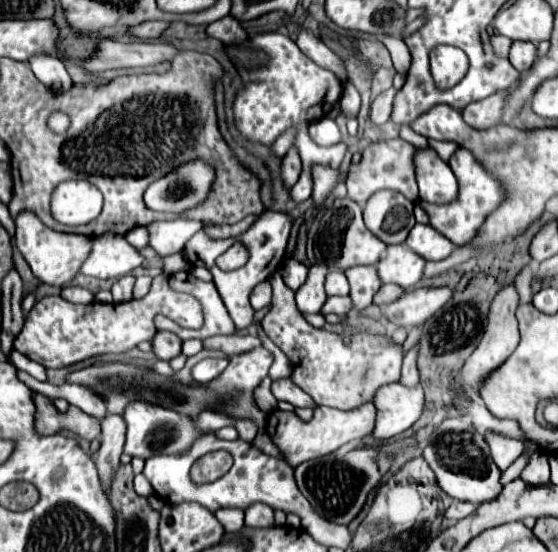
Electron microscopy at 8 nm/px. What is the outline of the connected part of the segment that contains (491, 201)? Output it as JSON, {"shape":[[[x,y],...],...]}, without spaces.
{"shape":[[[458,147],[454,151],[454,155],[448,159],[448,163],[450,163],[450,167],[452,167],[452,171],[454,171],[454,175],[458,179],[458,187],[460,187],[454,203],[432,205],[432,203],[426,203],[422,199],[418,199],[414,203],[420,205],[428,213],[430,225],[438,233],[448,237],[454,245],[464,245],[476,235],[476,231],[482,225],[482,221],[486,219],[486,215],[492,213],[500,205],[500,201],[504,199],[504,195],[502,195],[504,191],[502,191],[502,185],[488,171],[484,171],[484,167],[474,159],[474,155],[468,149]]]}

